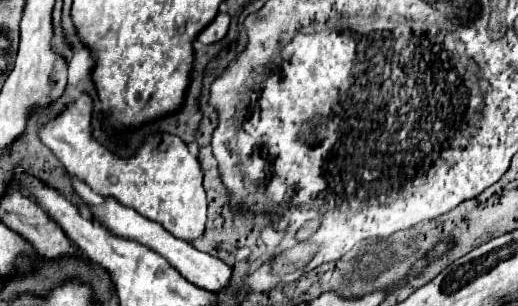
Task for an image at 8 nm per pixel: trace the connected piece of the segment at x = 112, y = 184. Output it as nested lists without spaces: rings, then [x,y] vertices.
[[[82,93],[74,103],[66,105],[58,117],[48,119],[38,127],[42,143],[74,177],[90,185],[94,193],[116,197],[122,205],[136,209],[152,221],[158,221],[174,237],[186,241],[198,237],[206,223],[206,193],[202,187],[200,163],[196,155],[188,151],[188,145],[178,135],[152,133],[142,139],[142,145],[134,155],[122,157],[94,139],[92,111],[92,97]]]

